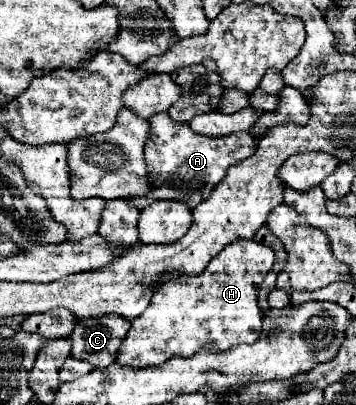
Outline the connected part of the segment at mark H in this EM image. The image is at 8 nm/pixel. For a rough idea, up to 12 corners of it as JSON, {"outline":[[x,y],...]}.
{"outline":[[236,239],[158,285],[116,361],[258,341],[274,249]]}

